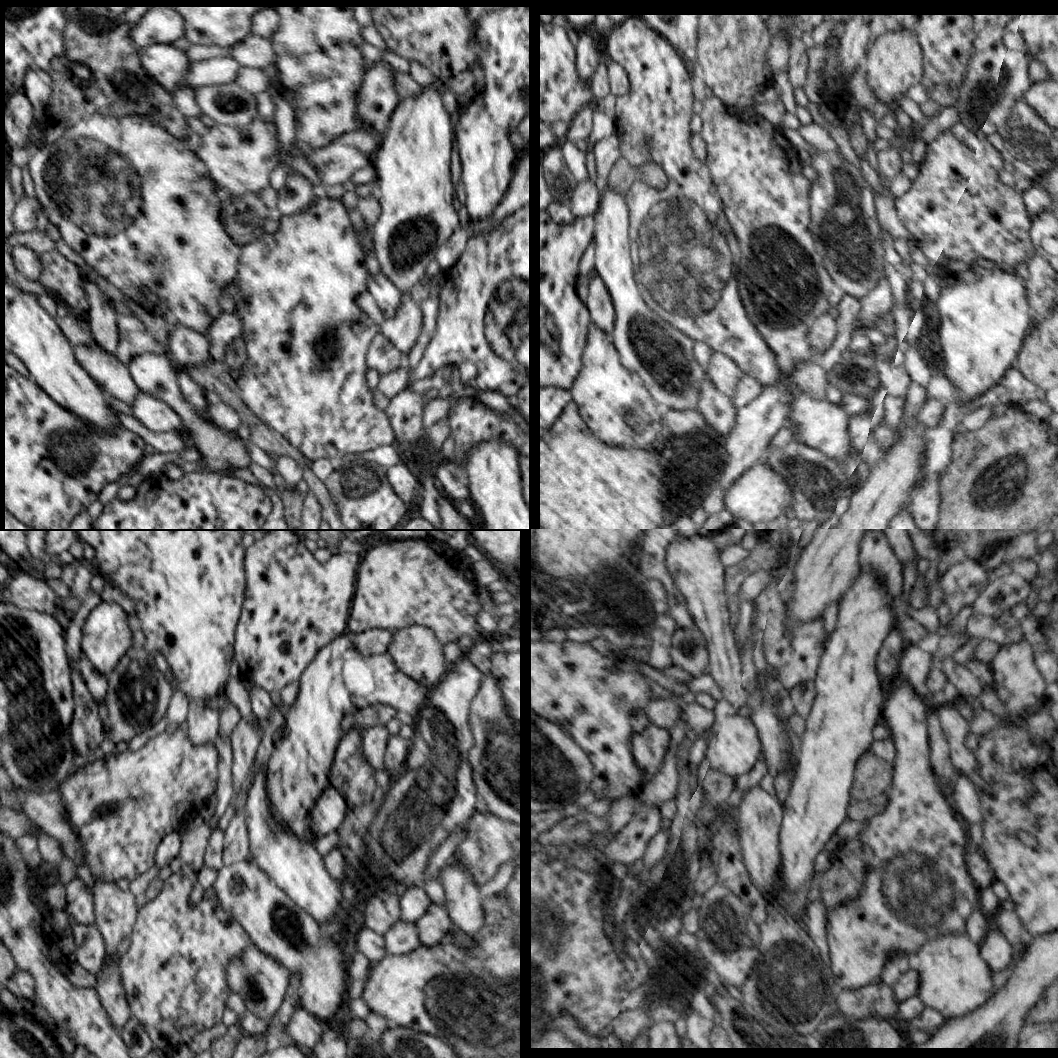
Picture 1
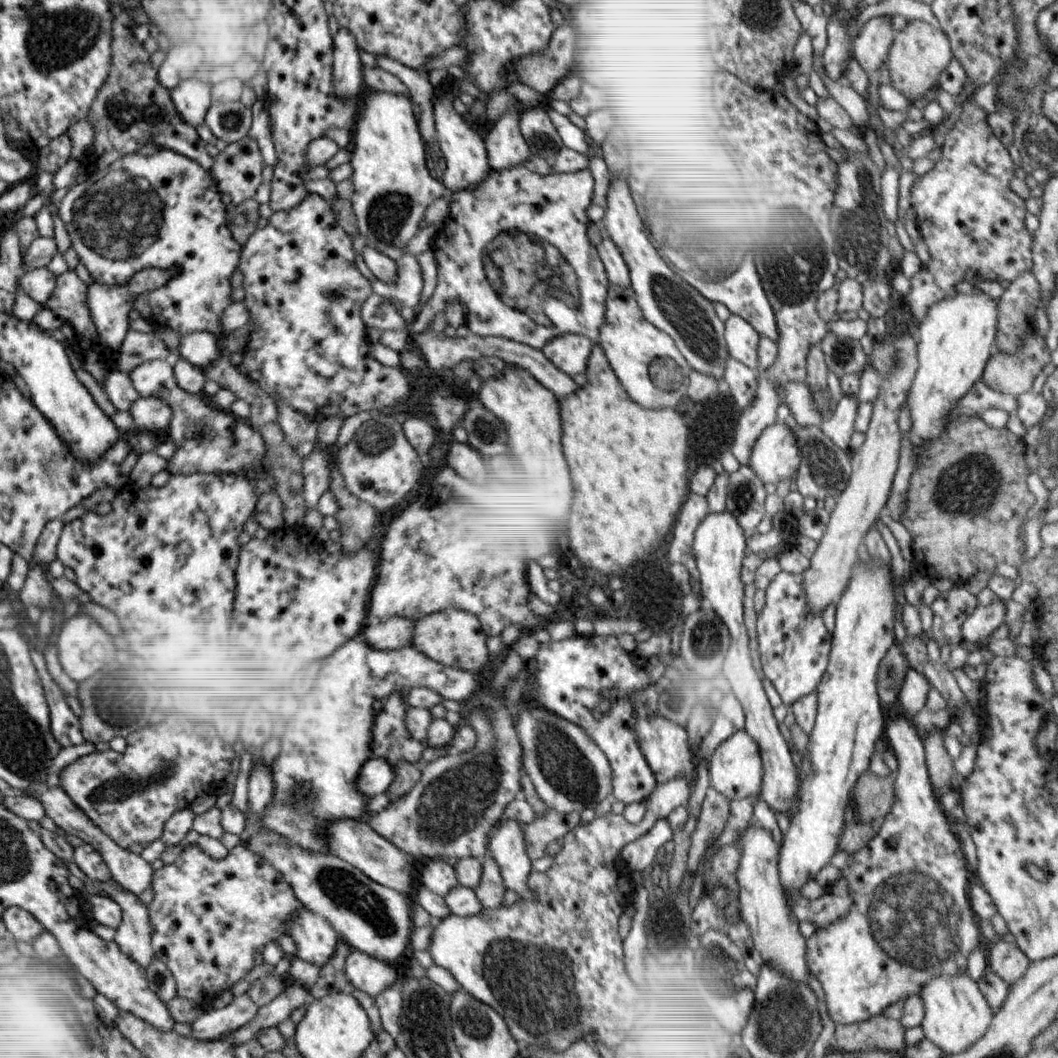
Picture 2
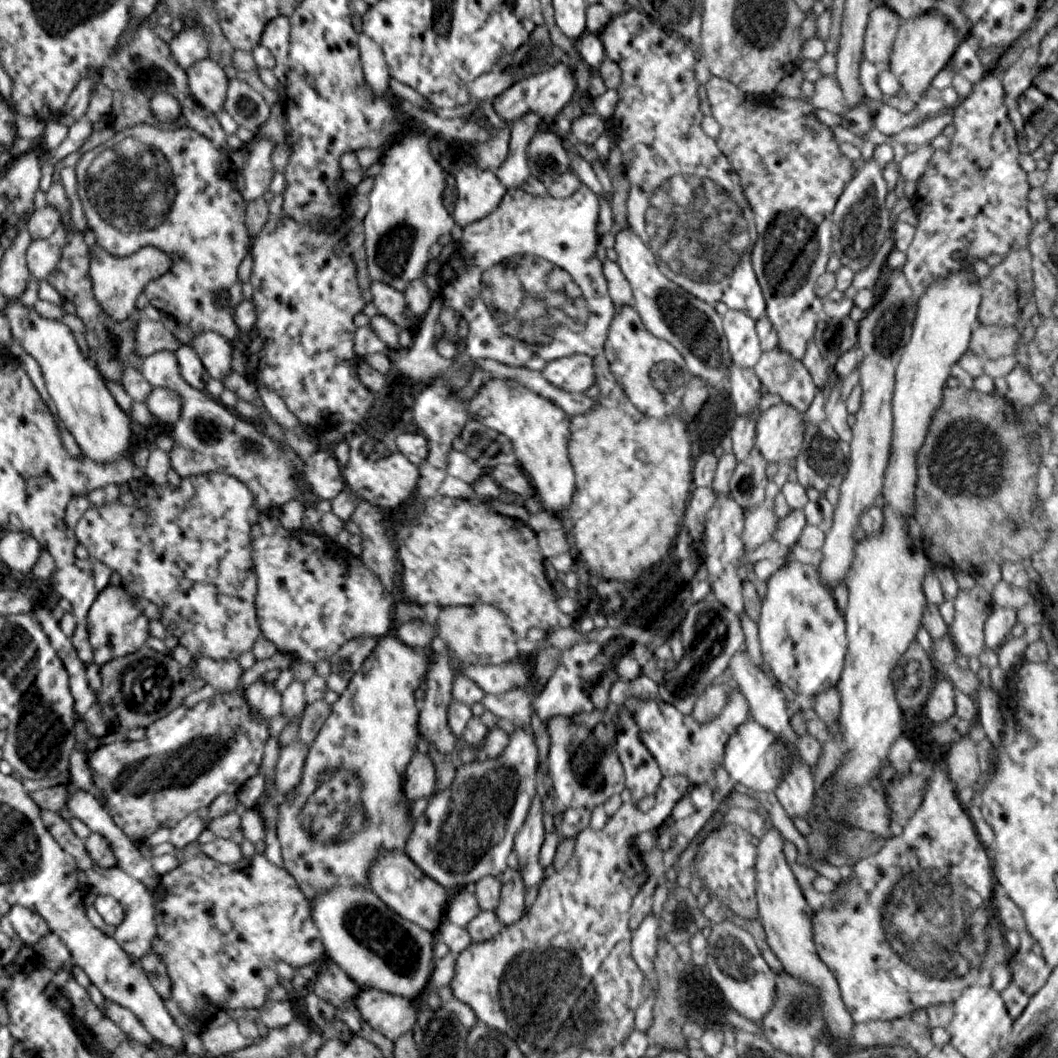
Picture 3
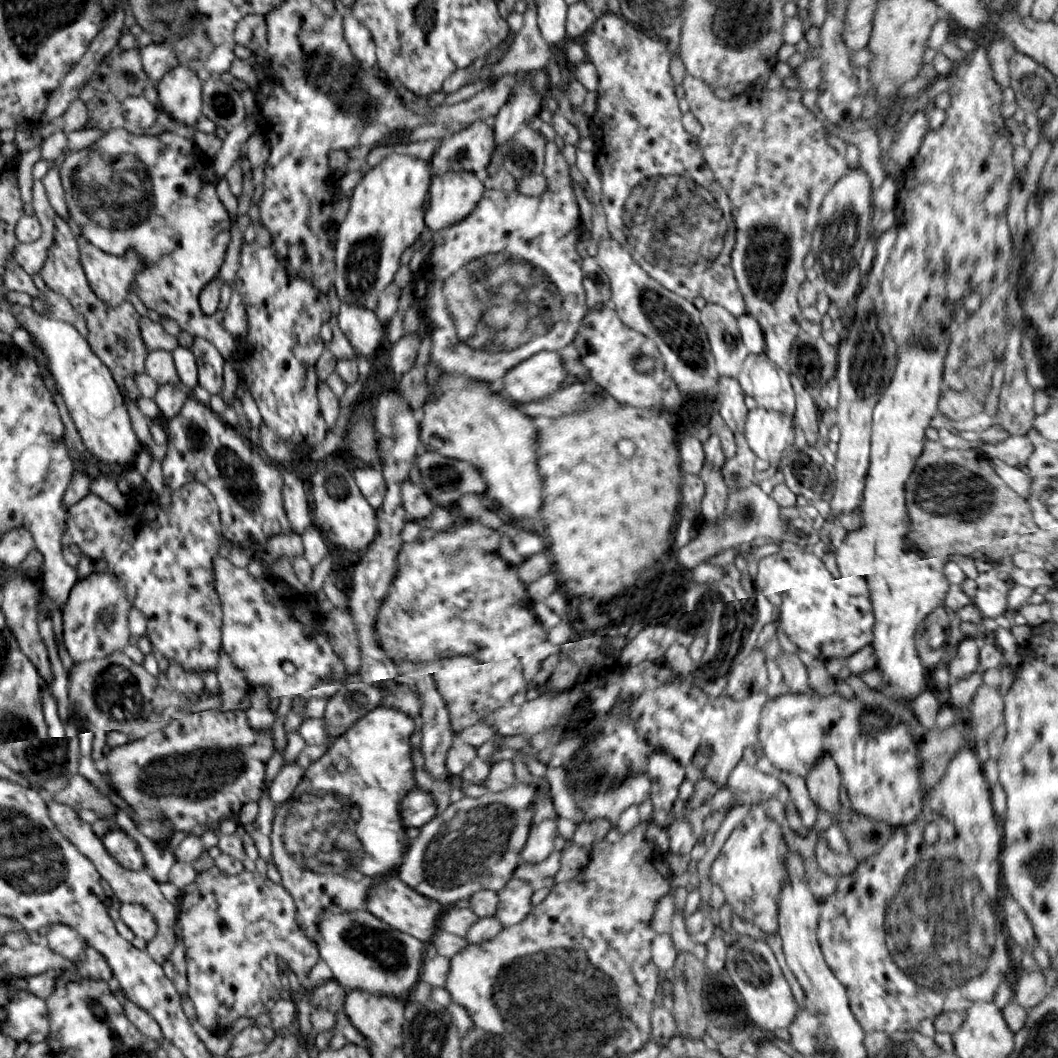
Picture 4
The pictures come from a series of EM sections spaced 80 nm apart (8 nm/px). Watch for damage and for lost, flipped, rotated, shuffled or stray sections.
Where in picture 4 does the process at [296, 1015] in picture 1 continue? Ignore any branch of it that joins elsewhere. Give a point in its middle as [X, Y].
[380, 1019]

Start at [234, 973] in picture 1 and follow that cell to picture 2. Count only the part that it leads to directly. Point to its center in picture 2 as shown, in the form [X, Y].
[318, 942]

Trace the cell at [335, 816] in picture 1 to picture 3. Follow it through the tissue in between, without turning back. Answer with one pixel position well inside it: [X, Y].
[420, 779]

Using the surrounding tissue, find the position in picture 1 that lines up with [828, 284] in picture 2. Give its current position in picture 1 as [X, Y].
[828, 308]

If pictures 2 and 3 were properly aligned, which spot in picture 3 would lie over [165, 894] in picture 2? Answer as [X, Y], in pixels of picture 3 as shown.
[168, 895]

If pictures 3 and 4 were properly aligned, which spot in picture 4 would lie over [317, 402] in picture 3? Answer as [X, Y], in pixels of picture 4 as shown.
[286, 423]

